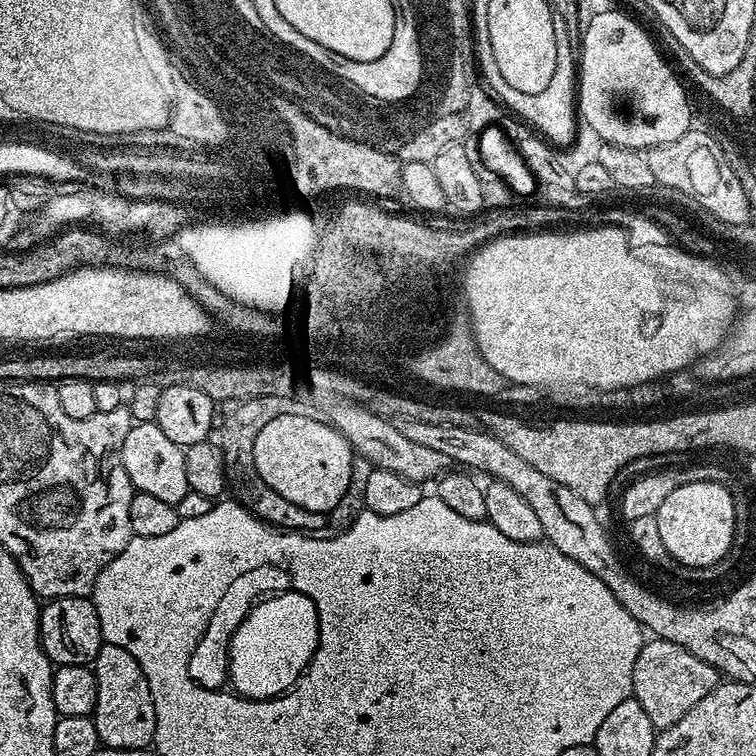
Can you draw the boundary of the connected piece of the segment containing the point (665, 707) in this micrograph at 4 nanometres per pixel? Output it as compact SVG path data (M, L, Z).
M652 638L640 647L638 662L634 662L632 696L638 706L646 710L646 715L657 730L674 726L678 718L685 716L721 683L722 676L716 673L714 665L706 661L704 656L695 656L690 650L665 640Z

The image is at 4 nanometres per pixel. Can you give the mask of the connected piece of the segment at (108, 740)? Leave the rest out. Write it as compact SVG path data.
M103 643L94 661L98 682L98 698L94 719L98 738L105 748L148 748L156 739L154 698L150 698L150 686L142 666L122 646Z

